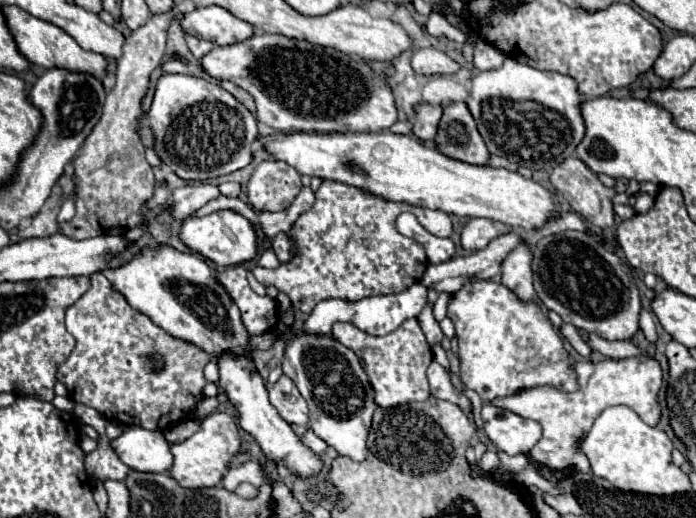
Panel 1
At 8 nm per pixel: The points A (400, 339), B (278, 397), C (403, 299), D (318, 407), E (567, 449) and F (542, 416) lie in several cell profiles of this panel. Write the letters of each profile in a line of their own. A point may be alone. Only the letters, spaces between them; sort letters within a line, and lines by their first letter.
A
B
C
D
E F

